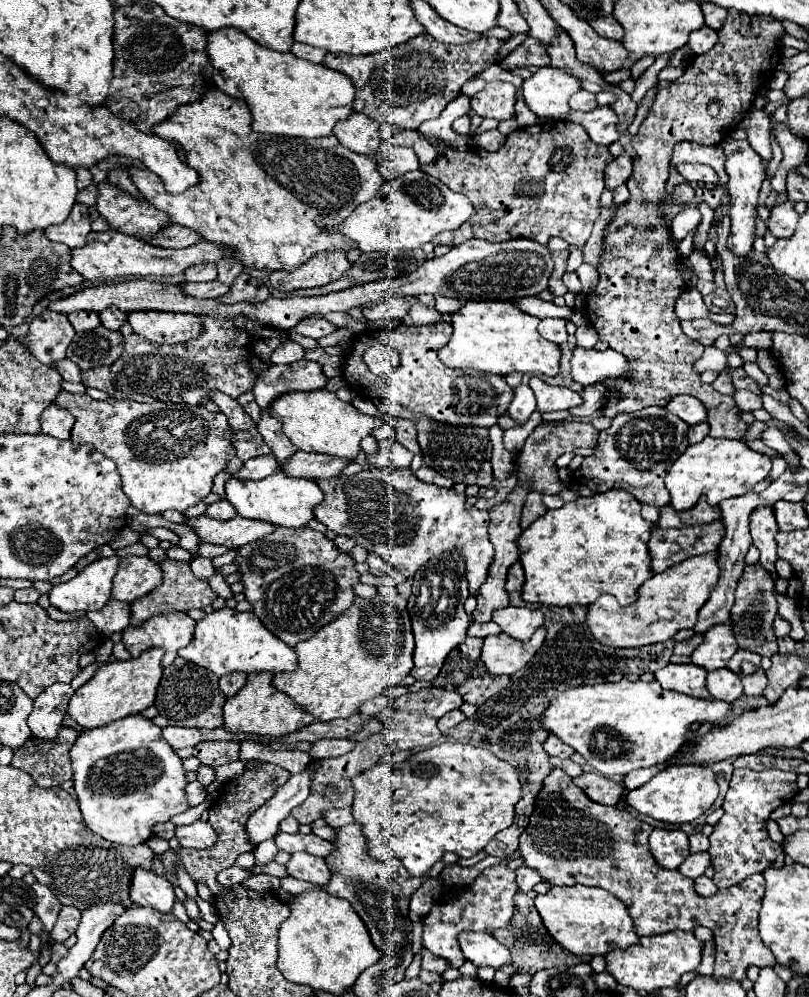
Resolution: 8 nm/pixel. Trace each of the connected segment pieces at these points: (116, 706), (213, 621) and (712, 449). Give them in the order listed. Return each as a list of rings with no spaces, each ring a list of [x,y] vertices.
[[[103,643],[95,649],[97,655],[97,673],[75,691],[75,695],[69,701],[67,715],[77,721],[83,729],[95,729],[95,727],[105,727],[117,719],[137,715],[145,711],[147,707],[153,705],[157,685],[161,681],[161,671],[163,666],[161,661],[165,651],[163,649],[149,649],[141,653],[137,659],[129,661],[117,661],[117,659],[105,659]]]
[[[219,609],[209,611],[201,621],[197,621],[193,641],[179,649],[179,655],[185,661],[201,665],[213,671],[217,677],[225,677],[229,673],[261,673],[269,671],[277,673],[293,673],[297,669],[295,651],[285,645],[279,637],[269,633],[263,623],[253,613],[239,613],[235,609]]]
[[[705,437],[697,445],[689,445],[685,453],[671,465],[665,477],[665,485],[671,493],[671,505],[679,511],[693,507],[701,495],[707,495],[709,505],[717,505],[723,499],[739,497],[763,481],[771,471],[771,457],[757,453],[737,439],[713,439]]]

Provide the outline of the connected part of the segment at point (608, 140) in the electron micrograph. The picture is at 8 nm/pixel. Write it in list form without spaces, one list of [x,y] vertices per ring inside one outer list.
[[[601,105],[591,113],[569,113],[567,117],[573,123],[579,123],[585,127],[589,137],[599,145],[611,145],[619,139],[617,133],[617,115],[609,105]]]

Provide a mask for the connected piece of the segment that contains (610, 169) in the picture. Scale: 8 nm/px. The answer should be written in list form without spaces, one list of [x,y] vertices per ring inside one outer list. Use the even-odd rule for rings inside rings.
[[[623,153],[623,155],[615,157],[605,169],[605,187],[609,191],[613,191],[615,187],[623,185],[629,179],[631,171],[633,171],[633,159],[631,159],[629,153]]]

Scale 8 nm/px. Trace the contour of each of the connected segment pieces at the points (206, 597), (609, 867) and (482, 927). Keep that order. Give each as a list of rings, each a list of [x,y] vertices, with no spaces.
[[[167,559],[161,563],[161,569],[165,573],[163,577],[163,585],[159,585],[159,589],[155,589],[153,593],[137,599],[133,605],[131,605],[131,625],[137,627],[137,625],[143,625],[145,619],[149,617],[155,617],[155,615],[163,615],[163,613],[169,613],[169,611],[191,611],[191,609],[203,609],[203,607],[209,607],[213,601],[215,601],[215,593],[211,591],[209,583],[207,581],[201,581],[197,579],[191,569],[189,569],[189,563],[179,563],[179,561],[173,561],[173,559]]]
[[[553,769],[543,783],[541,793],[535,797],[535,811],[529,819],[527,829],[519,837],[519,853],[525,857],[525,865],[537,869],[545,881],[553,885],[589,885],[589,887],[601,887],[609,893],[613,893],[617,899],[621,899],[635,923],[635,931],[643,935],[661,935],[675,929],[691,931],[697,925],[705,925],[713,931],[715,937],[715,977],[729,977],[735,981],[743,981],[747,977],[747,969],[751,965],[761,967],[763,965],[775,965],[773,951],[761,941],[757,931],[757,915],[761,909],[761,899],[765,893],[765,879],[763,875],[749,875],[739,885],[719,889],[713,897],[701,897],[693,889],[693,881],[679,871],[667,871],[661,869],[651,851],[649,851],[649,835],[653,827],[639,821],[629,811],[609,807],[609,805],[597,805],[581,793],[581,789],[573,783],[569,775],[565,775],[561,769]]]
[[[505,863],[485,869],[469,887],[461,889],[455,899],[447,897],[443,901],[437,901],[431,913],[423,917],[423,947],[433,955],[447,959],[451,967],[459,969],[465,963],[465,957],[461,953],[461,947],[457,945],[457,935],[463,931],[493,933],[495,929],[503,929],[503,925],[509,925],[513,917],[513,897],[517,891],[515,871]]]

